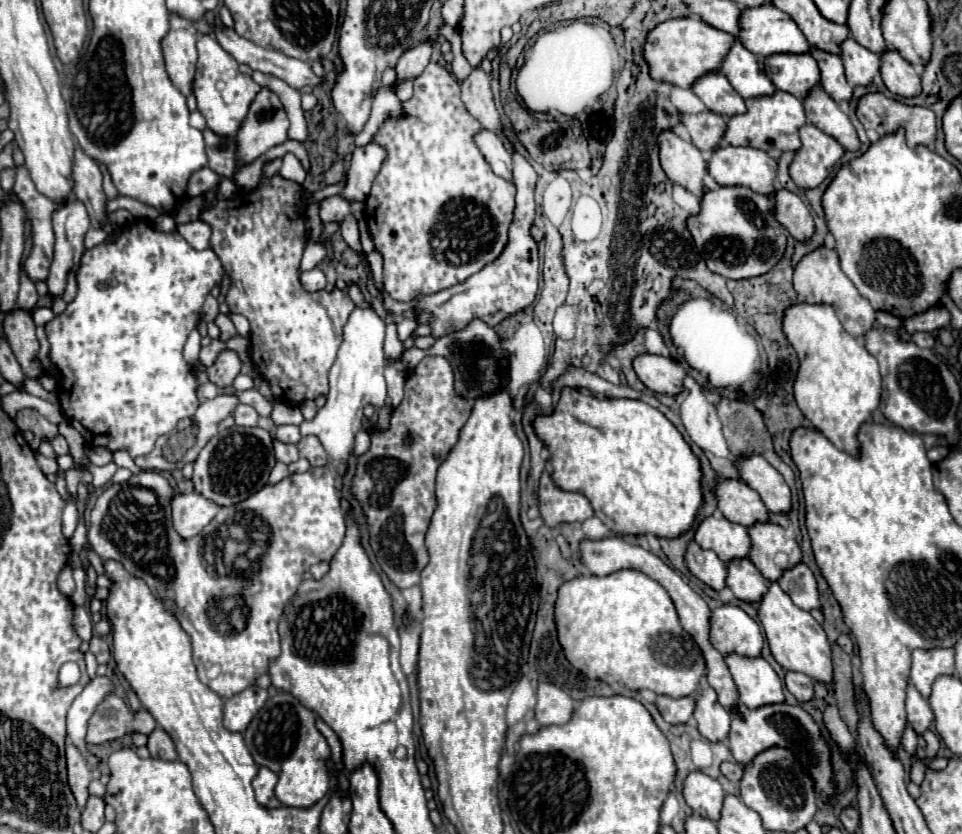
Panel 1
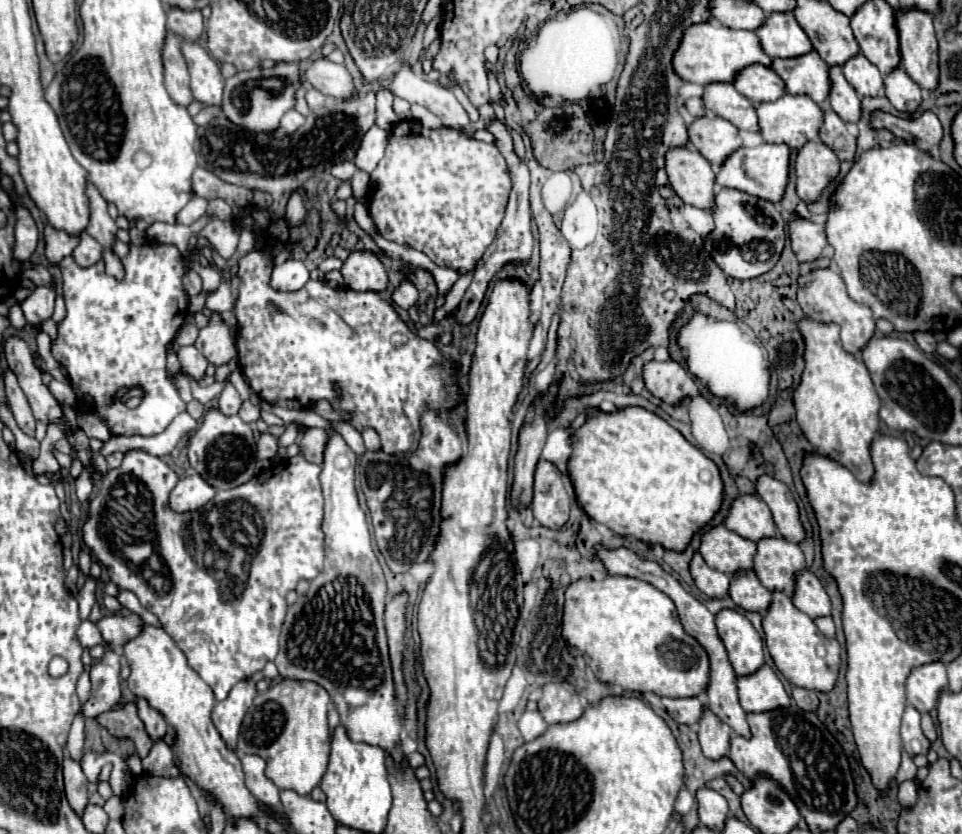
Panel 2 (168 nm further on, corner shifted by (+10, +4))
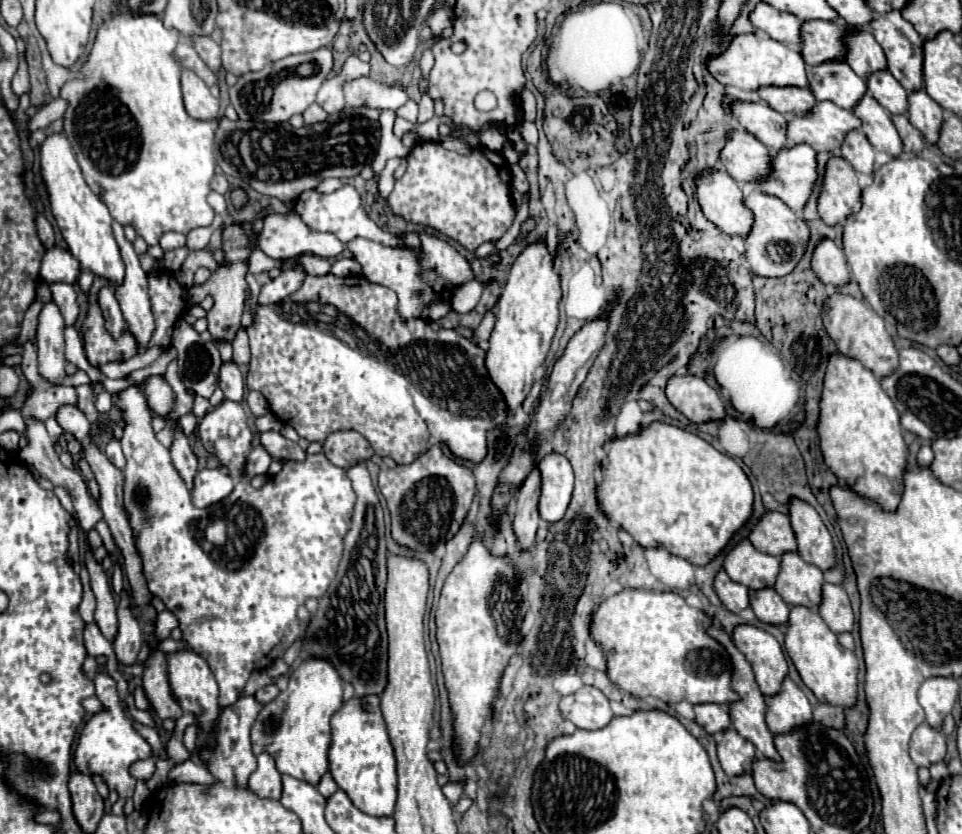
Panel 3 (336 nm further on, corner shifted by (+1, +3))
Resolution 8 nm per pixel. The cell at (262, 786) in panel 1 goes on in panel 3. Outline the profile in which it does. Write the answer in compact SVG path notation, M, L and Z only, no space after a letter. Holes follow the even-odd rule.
M267 752L257 756L257 770L249 776L249 790L255 792L259 798L279 800L283 792L281 774L275 768L275 760L267 756Z

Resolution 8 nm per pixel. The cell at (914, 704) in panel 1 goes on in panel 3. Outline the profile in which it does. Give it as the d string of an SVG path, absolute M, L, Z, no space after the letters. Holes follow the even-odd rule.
M925 722L919 724L911 736L909 756L917 766L931 766L933 762L941 762L945 758L945 736Z

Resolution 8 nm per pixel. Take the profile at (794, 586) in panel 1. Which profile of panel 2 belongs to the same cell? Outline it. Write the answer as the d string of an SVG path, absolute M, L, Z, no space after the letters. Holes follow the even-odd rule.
M802 571L796 575L796 591L792 603L812 619L828 617L832 613L830 597L812 571Z

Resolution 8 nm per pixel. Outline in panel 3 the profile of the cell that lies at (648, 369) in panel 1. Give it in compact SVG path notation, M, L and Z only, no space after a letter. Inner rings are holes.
M675 374L665 386L667 400L683 412L691 422L721 420L725 416L723 402L719 394L699 376Z

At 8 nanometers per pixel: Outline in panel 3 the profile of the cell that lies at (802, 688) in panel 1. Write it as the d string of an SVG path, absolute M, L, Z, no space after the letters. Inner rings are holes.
M817 704L813 708L813 720L827 724L831 728L843 728L845 726L845 716L841 706L831 706L831 704Z

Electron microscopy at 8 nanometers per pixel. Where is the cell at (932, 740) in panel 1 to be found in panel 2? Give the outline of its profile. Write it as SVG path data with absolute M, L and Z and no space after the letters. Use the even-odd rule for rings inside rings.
M924 713L924 715L922 715L922 731L924 731L924 735L926 735L930 741L936 741L938 733L936 733L936 725L934 725L934 719L930 717L930 713Z

